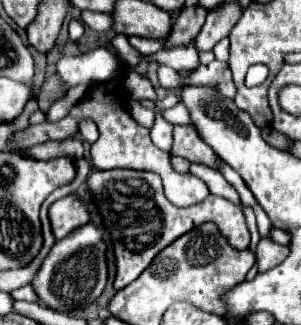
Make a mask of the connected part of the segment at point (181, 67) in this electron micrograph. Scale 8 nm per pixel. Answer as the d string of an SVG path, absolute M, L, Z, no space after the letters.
M194 45L158 51L158 53L152 55L152 61L160 63L160 65L168 65L176 71L196 71L198 65L200 65L198 53L194 53Z

